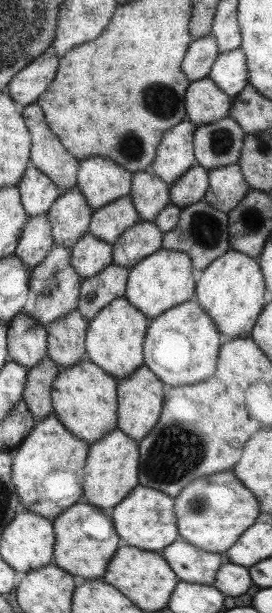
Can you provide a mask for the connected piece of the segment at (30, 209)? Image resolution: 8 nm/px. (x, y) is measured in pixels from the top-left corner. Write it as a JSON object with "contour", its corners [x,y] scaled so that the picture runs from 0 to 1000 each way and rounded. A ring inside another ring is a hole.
{"contour":[[[118,266],[96,271],[59,305],[74,333],[103,352],[173,347],[191,330],[228,318],[210,302],[199,302],[147,277],[125,274]]]}

